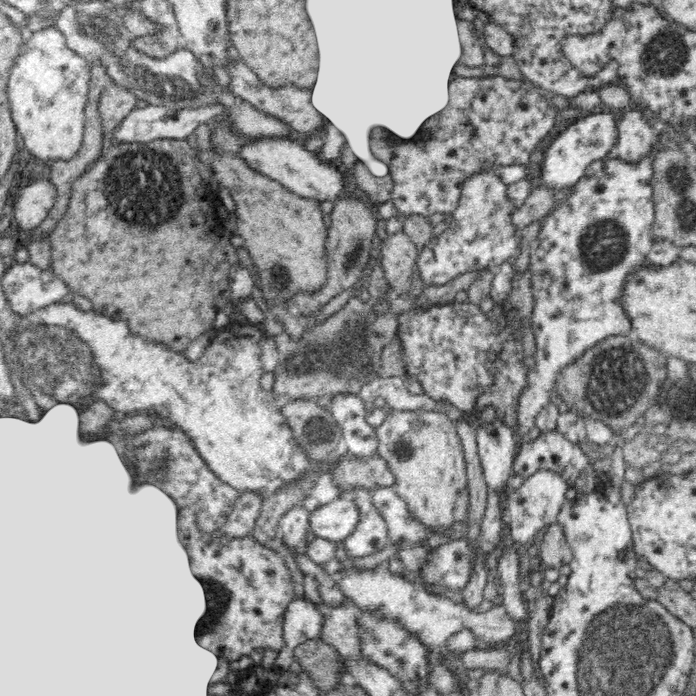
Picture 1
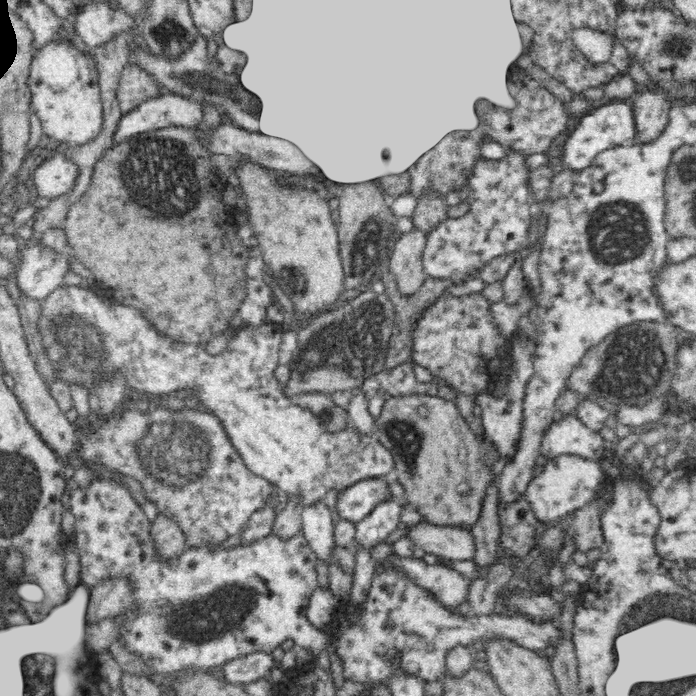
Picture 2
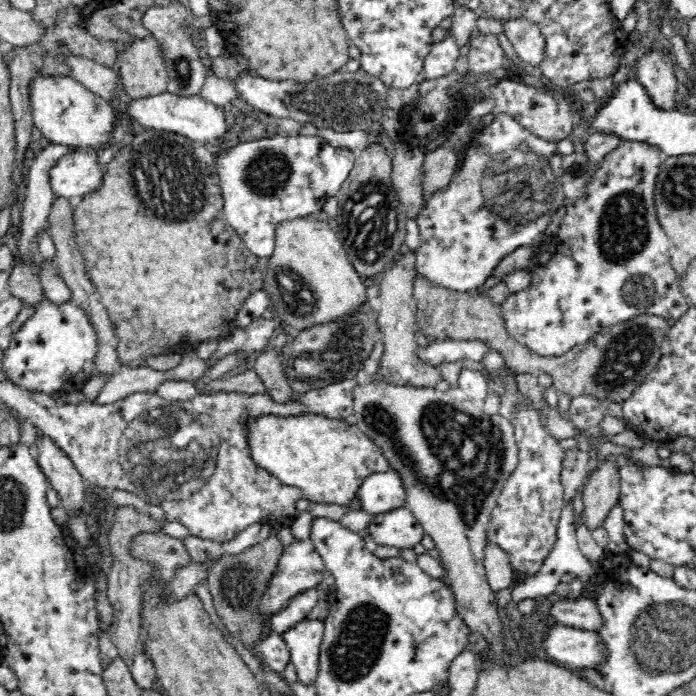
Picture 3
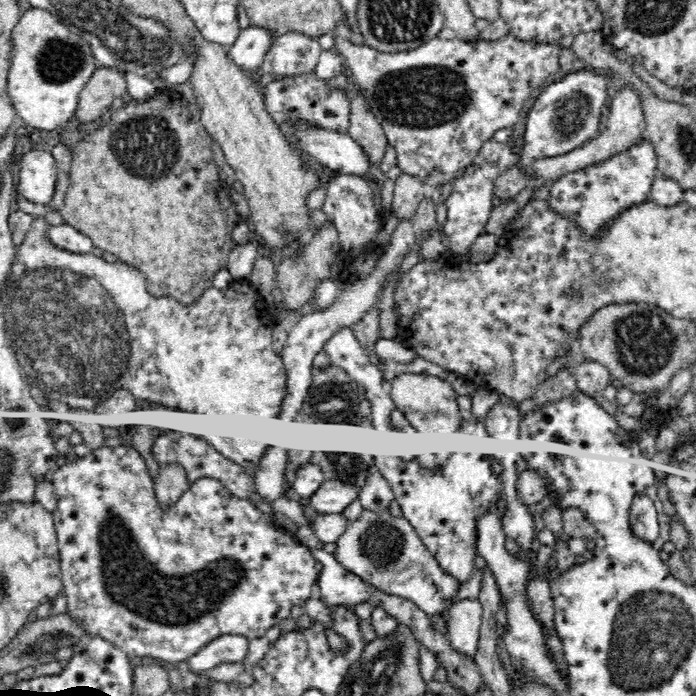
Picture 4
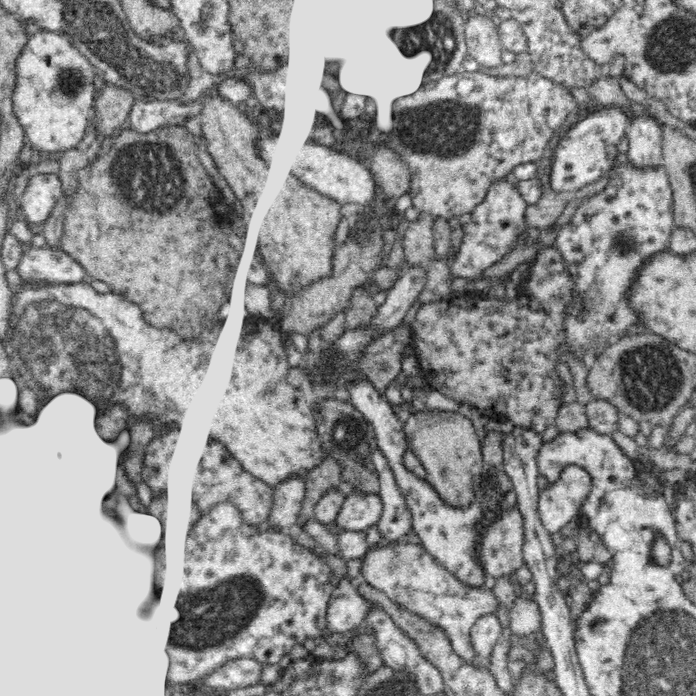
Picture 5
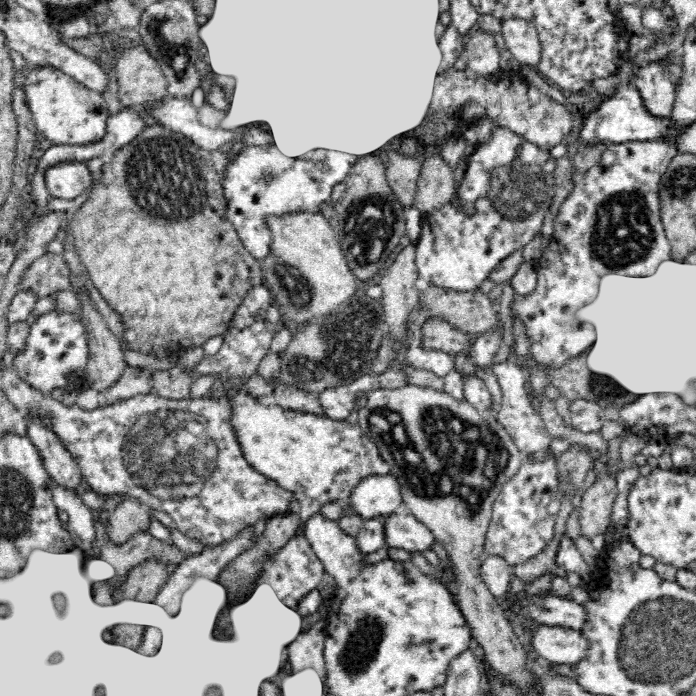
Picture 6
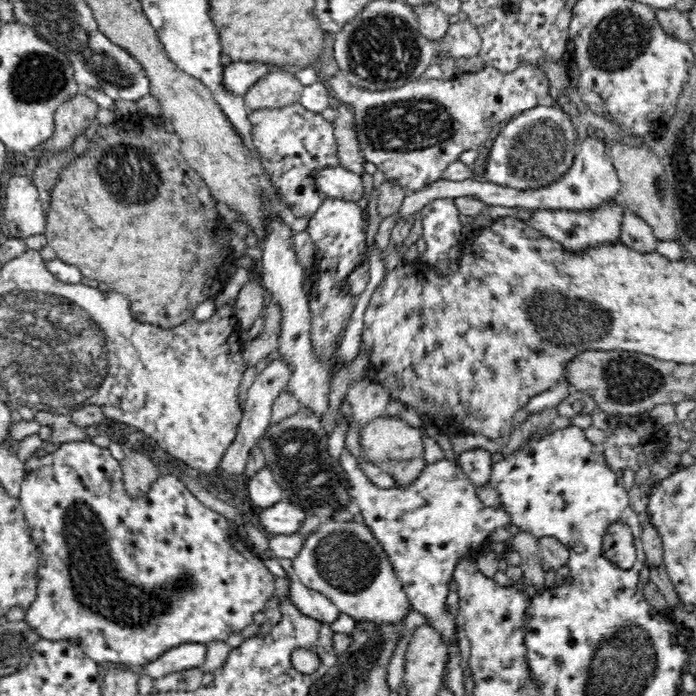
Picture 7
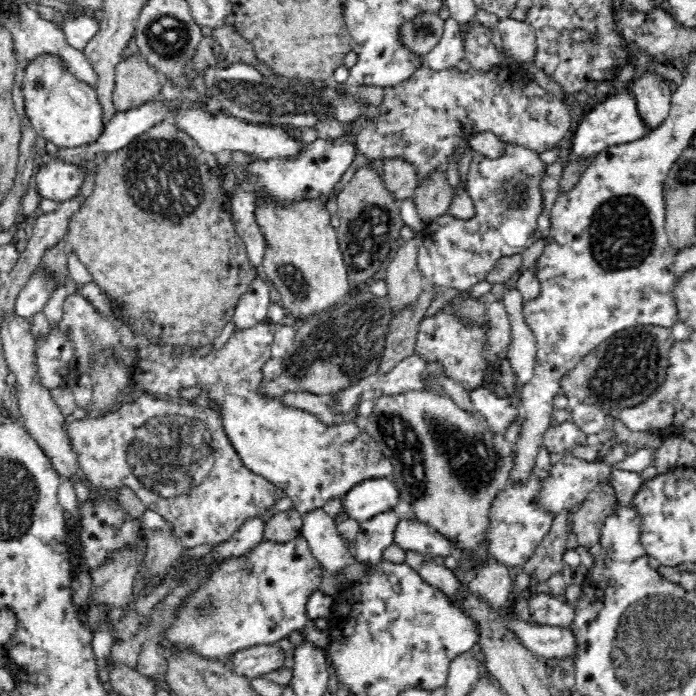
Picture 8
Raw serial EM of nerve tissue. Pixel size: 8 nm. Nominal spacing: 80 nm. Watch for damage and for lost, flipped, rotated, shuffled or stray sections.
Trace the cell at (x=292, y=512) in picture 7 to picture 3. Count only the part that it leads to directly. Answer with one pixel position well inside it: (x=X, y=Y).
(x=385, y=491)

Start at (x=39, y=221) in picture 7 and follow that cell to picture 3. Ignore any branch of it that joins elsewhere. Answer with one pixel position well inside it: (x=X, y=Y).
(x=81, y=172)

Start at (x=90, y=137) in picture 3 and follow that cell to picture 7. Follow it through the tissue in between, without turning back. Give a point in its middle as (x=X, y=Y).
(x=31, y=78)

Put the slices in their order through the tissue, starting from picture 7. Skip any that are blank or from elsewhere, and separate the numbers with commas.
7, 4, 5, 1, 2, 8, 6, 3

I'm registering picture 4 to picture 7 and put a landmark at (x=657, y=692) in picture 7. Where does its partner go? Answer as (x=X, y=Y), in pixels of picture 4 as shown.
(x=687, y=671)

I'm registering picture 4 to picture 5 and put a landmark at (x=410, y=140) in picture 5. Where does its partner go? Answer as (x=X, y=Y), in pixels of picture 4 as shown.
(x=386, y=104)

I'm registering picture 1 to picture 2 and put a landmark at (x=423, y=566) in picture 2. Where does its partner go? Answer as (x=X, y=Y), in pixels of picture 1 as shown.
(x=413, y=591)

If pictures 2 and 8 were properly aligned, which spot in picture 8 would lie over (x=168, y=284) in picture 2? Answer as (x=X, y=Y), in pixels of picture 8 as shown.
(x=170, y=285)

